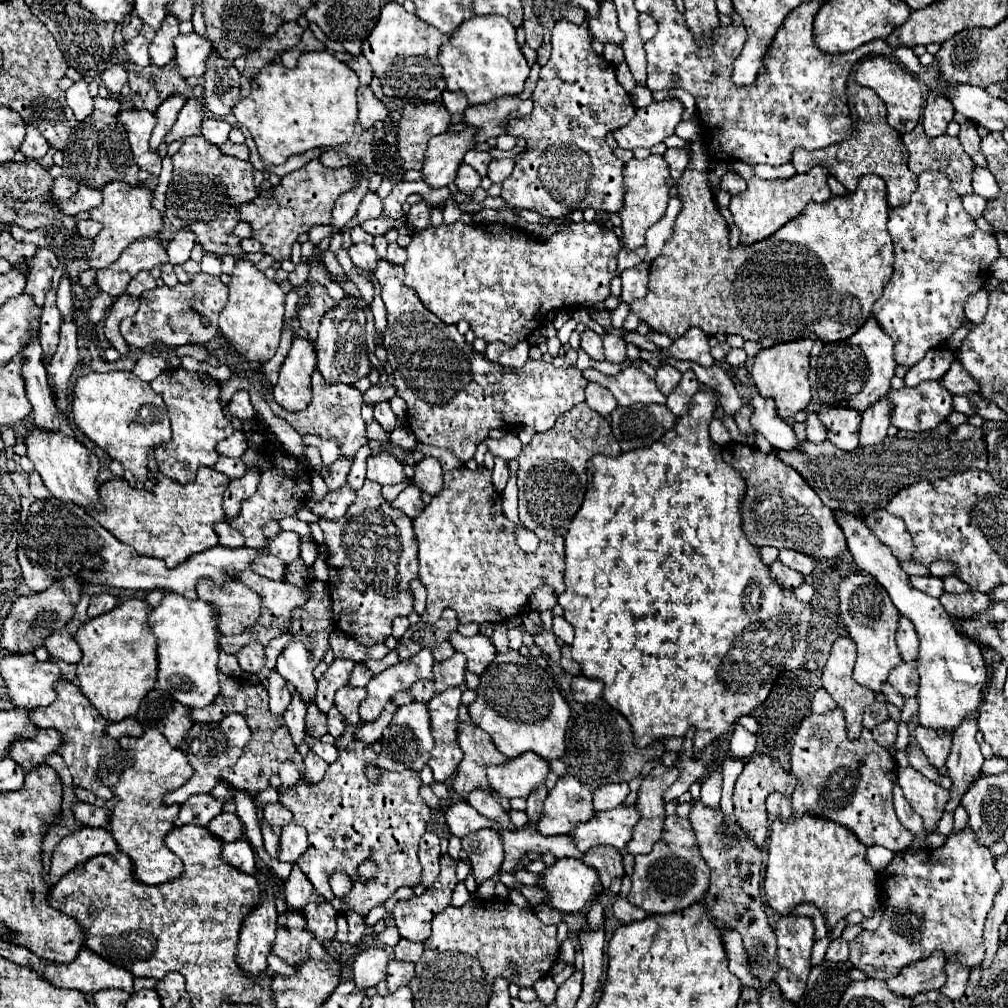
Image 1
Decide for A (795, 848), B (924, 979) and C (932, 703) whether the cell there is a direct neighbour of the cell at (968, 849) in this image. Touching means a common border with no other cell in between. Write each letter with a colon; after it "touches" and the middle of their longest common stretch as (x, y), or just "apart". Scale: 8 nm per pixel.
A: touches (878, 890)
B: touches (918, 961)
C: apart

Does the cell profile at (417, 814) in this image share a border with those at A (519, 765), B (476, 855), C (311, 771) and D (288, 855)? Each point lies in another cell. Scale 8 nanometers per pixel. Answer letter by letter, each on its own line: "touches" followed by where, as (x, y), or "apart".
A: apart
B: apart
C: touches (320, 779)
D: touches (306, 840)

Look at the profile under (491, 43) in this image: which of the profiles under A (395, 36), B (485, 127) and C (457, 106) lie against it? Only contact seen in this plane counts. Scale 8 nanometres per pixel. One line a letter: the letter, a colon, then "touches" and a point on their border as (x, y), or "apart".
A: touches (439, 62)
B: touches (494, 100)
C: touches (459, 91)

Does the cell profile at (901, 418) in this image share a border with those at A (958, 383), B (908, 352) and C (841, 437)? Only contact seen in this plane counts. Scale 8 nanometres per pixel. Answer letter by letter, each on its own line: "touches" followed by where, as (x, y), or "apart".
A: touches (945, 388)
B: apart
C: apart

